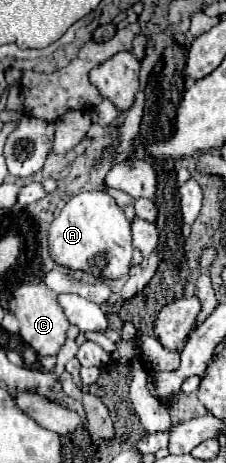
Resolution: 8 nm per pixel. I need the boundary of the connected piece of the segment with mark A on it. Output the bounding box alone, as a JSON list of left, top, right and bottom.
[49,191,131,279]

